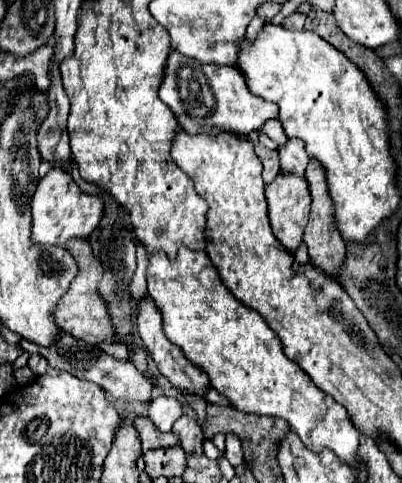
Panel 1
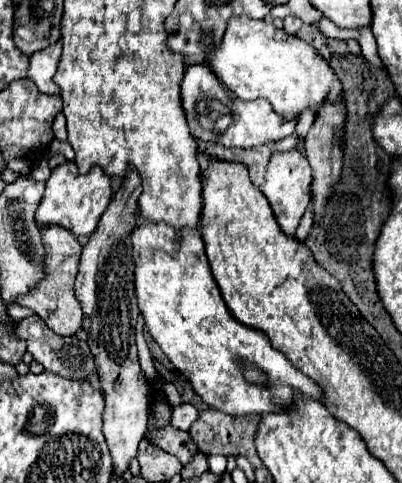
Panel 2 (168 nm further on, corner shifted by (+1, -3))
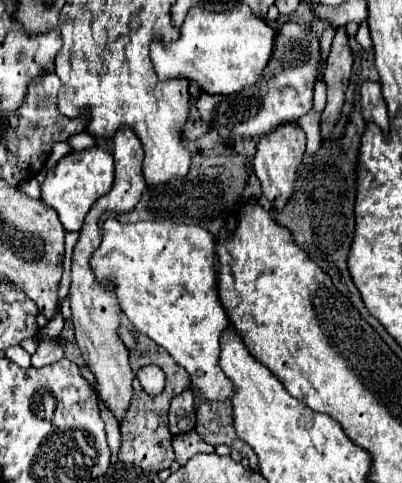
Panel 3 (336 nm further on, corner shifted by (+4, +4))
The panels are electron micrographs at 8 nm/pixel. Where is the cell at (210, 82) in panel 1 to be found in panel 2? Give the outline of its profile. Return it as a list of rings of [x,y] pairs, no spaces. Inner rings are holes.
[[[189,66],[183,78],[183,108],[191,134],[205,142],[223,144],[225,148],[253,148],[287,138],[295,132],[297,120],[285,120],[275,114],[271,104],[241,102],[235,94],[227,92],[207,66]],[[223,96],[223,98],[221,98]]]

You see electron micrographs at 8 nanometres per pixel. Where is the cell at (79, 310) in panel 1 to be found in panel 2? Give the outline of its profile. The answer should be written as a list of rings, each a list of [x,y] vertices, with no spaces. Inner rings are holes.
[[[39,226],[41,230],[41,242],[45,248],[45,278],[33,288],[29,294],[17,298],[17,304],[27,306],[35,310],[39,318],[59,336],[73,336],[77,330],[81,330],[83,324],[83,312],[79,302],[73,294],[73,282],[79,268],[79,256],[81,256],[81,244],[77,238],[59,226]]]

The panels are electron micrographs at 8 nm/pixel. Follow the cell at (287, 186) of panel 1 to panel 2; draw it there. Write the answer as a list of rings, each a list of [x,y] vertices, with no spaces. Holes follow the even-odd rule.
[[[289,150],[289,152],[275,152],[267,164],[265,172],[265,184],[261,192],[269,200],[277,222],[283,232],[289,236],[295,234],[295,228],[299,226],[299,220],[303,212],[307,210],[309,204],[309,184],[311,184],[311,166],[307,164],[307,158],[299,150]]]

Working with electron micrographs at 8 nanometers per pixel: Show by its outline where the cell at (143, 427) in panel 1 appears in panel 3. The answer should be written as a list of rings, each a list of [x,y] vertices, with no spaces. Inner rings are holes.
[[[196,431],[180,433],[174,437],[174,451],[180,465],[184,465],[188,459],[192,459],[198,453],[212,453],[214,447],[204,443]]]

